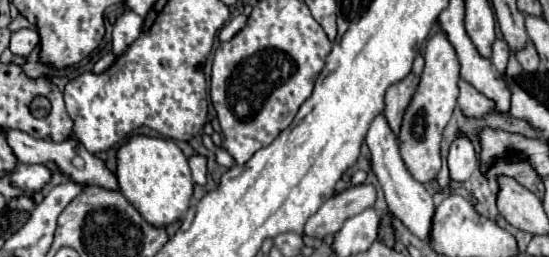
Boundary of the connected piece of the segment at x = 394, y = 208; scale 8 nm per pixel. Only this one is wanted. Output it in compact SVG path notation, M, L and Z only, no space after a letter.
M380 113L370 129L368 129L368 135L366 135L366 145L370 149L370 155L372 155L372 171L374 175L378 177L382 189L384 189L384 195L386 195L386 203L388 203L388 209L394 217L398 217L402 221L402 225L416 237L420 237L422 241L430 241L430 225L434 223L434 201L432 201L432 195L424 189L422 183L414 181L412 175L408 173L400 153L398 153L398 145L396 145L396 135L394 131L390 129L384 113Z

